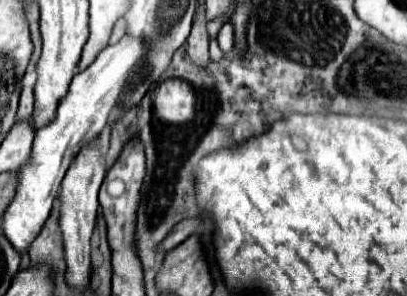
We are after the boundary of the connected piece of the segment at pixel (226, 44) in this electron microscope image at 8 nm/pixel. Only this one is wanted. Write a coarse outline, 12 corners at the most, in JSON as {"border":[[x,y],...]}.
{"border":[[226,22],[218,34],[218,46],[222,52],[232,50],[234,30]]}

